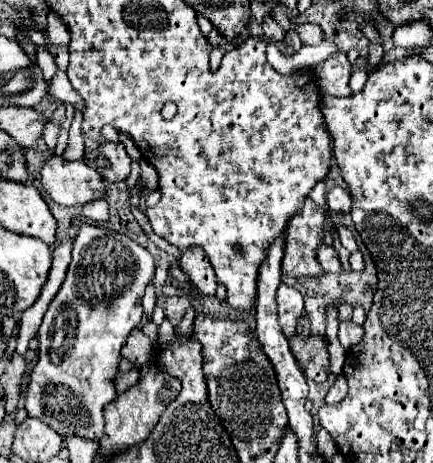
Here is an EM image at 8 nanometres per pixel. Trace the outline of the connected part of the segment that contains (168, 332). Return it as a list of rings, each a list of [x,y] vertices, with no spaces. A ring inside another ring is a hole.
[[[164,318],[164,322],[160,324],[160,334],[158,334],[158,344],[162,344],[162,342],[168,342],[168,340],[172,340],[172,338],[178,338],[178,334],[176,334],[174,326],[170,324],[170,320],[168,320],[168,318]]]

